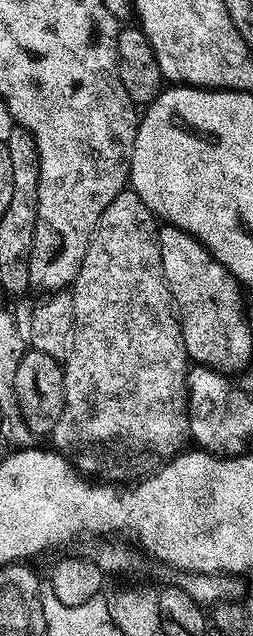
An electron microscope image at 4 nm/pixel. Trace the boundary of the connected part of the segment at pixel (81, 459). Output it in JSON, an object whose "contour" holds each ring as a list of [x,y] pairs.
{"contour":[[[125,189],[120,195],[113,197],[113,201],[109,201],[109,205],[101,213],[99,223],[95,226],[95,232],[91,234],[91,240],[85,249],[85,257],[81,261],[70,293],[73,297],[73,329],[71,330],[71,346],[67,348],[67,358],[62,360],[63,408],[61,417],[51,431],[49,439],[50,442],[55,442],[52,443],[54,450],[64,455],[71,462],[71,466],[84,476],[95,481],[106,481],[111,485],[131,485],[168,463],[174,455],[180,454],[188,446],[191,433],[187,420],[189,360],[183,340],[183,328],[173,310],[173,300],[167,283],[163,280],[157,217],[141,201],[141,197],[137,197],[135,191]]]}

